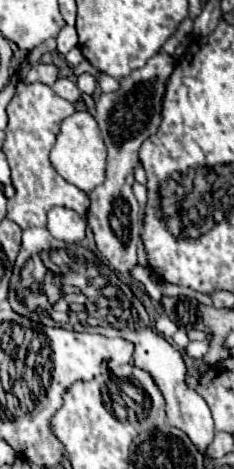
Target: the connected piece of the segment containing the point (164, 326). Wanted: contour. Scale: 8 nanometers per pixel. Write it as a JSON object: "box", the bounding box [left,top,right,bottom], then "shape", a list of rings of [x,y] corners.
{"box":[154,316,178,337],"shape":[[[161,316],[154,325],[157,332],[161,333],[165,337],[172,337],[178,329],[176,322],[172,322],[170,318]]]}

